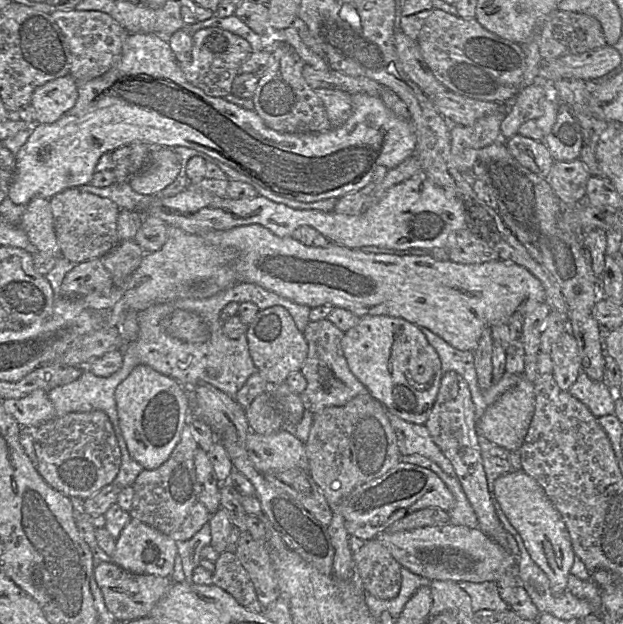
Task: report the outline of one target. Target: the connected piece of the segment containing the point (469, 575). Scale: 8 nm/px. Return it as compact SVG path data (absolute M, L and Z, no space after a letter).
M445 524L395 533L383 531L375 538L402 567L430 581L497 582L505 575L512 575L517 564L516 557L479 528Z

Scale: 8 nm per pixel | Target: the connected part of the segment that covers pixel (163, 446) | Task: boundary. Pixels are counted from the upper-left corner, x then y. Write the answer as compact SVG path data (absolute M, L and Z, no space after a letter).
M137 365L115 390L119 426L130 456L153 470L169 458L190 417L190 397L180 383L148 365Z

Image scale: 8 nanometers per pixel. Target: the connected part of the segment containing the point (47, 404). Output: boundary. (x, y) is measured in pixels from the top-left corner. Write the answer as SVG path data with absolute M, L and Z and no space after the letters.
M37 389L19 399L2 400L6 412L11 414L23 430L34 430L56 416L46 391Z

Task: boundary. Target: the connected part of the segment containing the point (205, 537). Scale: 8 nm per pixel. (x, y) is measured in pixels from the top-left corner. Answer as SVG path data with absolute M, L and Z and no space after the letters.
M210 519L202 528L195 533L189 540L176 541L178 554L181 557L183 571L185 575L184 582L193 583L192 575L194 569L199 565L201 550L210 545L211 542L211 527Z

